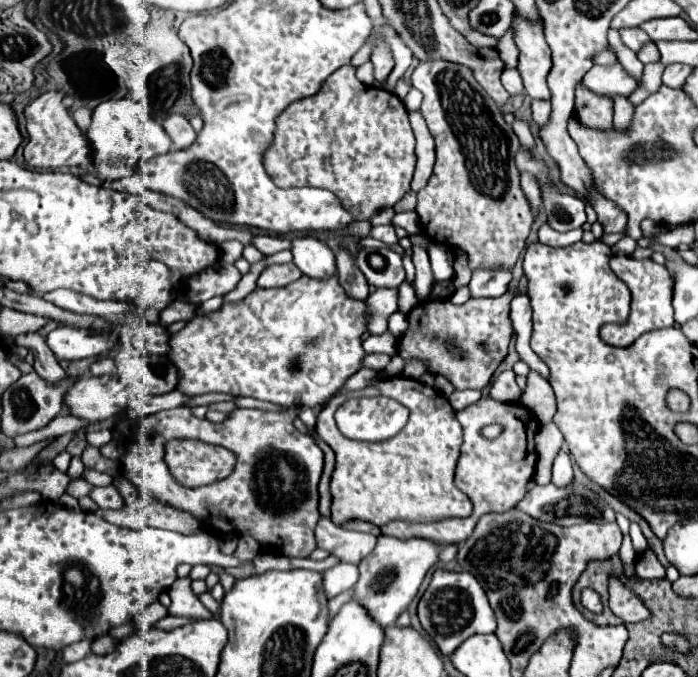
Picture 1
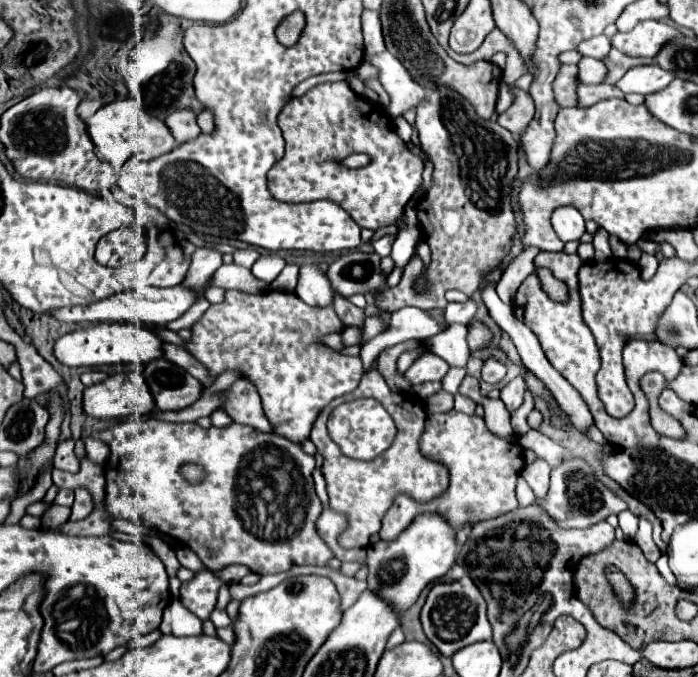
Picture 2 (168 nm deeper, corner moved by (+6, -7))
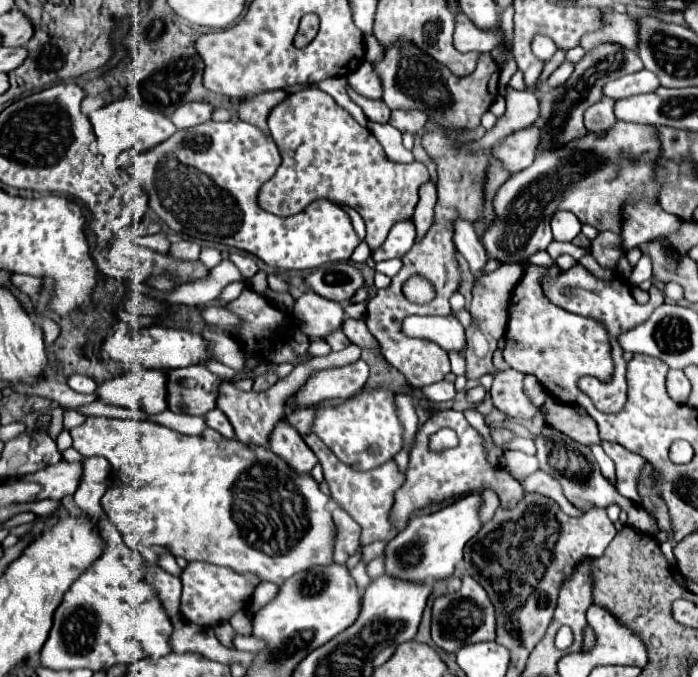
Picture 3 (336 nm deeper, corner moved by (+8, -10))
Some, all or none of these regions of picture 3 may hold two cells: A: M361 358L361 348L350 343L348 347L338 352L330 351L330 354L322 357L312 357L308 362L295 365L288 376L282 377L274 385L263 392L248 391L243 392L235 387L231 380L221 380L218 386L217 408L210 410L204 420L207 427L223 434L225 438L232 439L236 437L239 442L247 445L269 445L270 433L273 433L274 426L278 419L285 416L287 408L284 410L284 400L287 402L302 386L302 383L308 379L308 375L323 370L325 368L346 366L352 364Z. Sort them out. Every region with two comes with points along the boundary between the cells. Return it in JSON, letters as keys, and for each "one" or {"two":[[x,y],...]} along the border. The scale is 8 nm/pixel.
{"A":{"two":[[217,408],[227,417],[235,436]]}}

